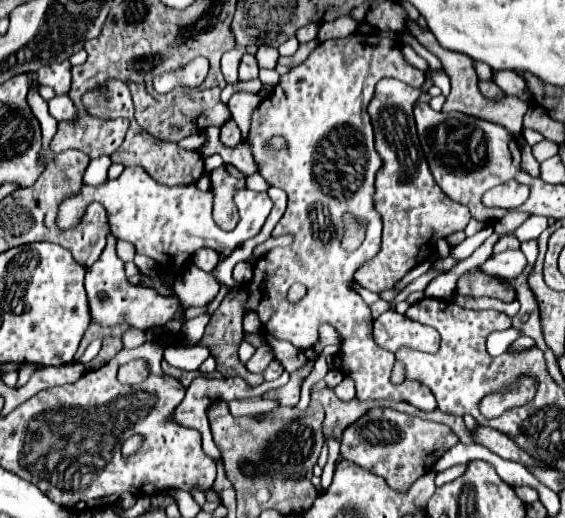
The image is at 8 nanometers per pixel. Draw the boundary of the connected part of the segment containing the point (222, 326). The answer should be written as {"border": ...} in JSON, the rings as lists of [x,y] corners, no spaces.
{"border":[[[234,288],[230,290],[224,300],[220,302],[220,306],[216,308],[216,312],[210,316],[210,322],[206,326],[206,332],[204,332],[204,338],[200,344],[204,346],[210,346],[210,352],[212,356],[216,356],[216,362],[218,362],[218,372],[222,376],[240,376],[244,378],[250,386],[260,386],[264,382],[264,376],[262,374],[254,374],[250,372],[238,358],[238,346],[242,342],[242,312],[240,312],[240,300],[244,300],[244,290],[242,288]]]}

